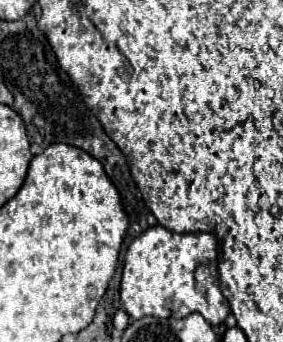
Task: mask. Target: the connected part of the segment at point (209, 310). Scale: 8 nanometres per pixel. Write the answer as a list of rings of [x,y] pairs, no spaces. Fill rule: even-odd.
[[[152,226],[128,246],[120,282],[120,302],[132,320],[144,316],[182,318],[200,312],[212,326],[222,324],[230,304],[222,296],[218,278],[216,238],[208,232],[178,234],[164,226]]]

